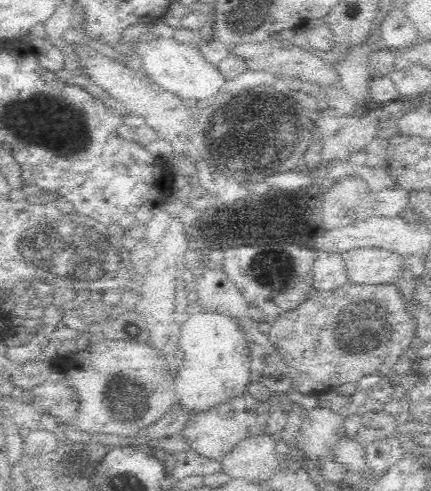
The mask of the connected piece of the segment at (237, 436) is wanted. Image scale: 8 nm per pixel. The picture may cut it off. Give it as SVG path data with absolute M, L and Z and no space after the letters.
M239 393L229 397L227 401L221 401L201 413L195 413L189 417L187 425L181 429L181 437L187 441L187 445L191 449L195 449L197 453L209 457L209 459L221 459L225 453L233 449L238 441L241 441L247 435L259 435L266 432L271 411L271 403L269 399L259 399L253 397L251 393Z

